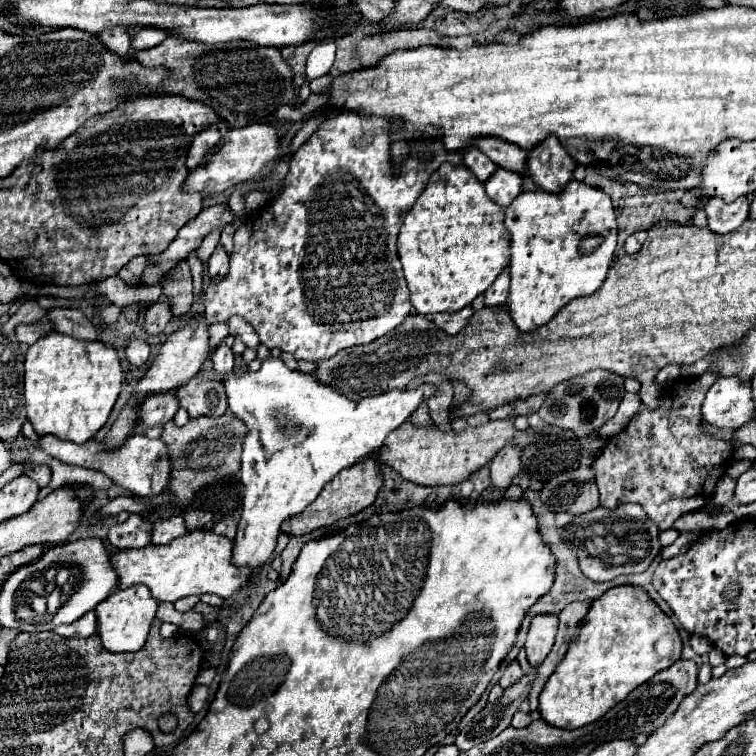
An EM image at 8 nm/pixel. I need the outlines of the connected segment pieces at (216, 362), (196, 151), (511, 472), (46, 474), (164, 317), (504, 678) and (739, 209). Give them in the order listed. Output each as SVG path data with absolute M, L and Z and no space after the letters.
M221 343L213 353L211 353L211 361L213 367L219 375L225 375L229 371L233 371L233 351L231 347L227 347L225 343Z
M209 127L209 129L203 129L191 143L189 147L189 155L187 155L187 167L189 171L195 171L203 161L205 161L205 155L209 155L209 151L213 151L213 147L217 147L221 139L221 133L217 127Z
M507 445L505 451L501 451L491 463L489 463L489 471L491 471L491 485L495 485L497 489L509 489L513 483L513 477L517 477L519 473L519 449L513 445Z
M37 465L37 467L31 467L25 471L39 487L47 487L49 481L51 481L51 467L49 465Z
M157 301L145 313L145 331L151 333L151 335L157 335L157 333L161 333L165 329L169 319L171 319L171 307L169 307L169 303Z
M511 661L509 665L507 665L507 669L505 669L505 673L501 675L501 679L499 679L499 685L505 689L505 687L509 687L509 685L513 685L519 677L523 675L523 671L521 671L521 665L517 663L517 661Z
M713 197L705 205L705 213L707 213L707 219L709 219L709 229L713 233L721 233L721 235L733 233L743 225L743 221L747 221L749 199L739 197L733 203L725 203L725 201Z

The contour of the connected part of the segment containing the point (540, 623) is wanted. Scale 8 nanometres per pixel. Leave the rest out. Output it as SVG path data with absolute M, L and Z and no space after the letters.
M535 615L531 619L527 643L525 643L527 659L531 665L543 663L543 659L551 651L557 635L557 623L559 623L557 615Z

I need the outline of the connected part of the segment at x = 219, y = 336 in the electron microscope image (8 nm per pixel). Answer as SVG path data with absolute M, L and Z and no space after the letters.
M213 323L213 325L209 327L209 337L211 337L209 347L211 347L211 351L213 351L213 349L215 349L227 335L229 335L227 323Z

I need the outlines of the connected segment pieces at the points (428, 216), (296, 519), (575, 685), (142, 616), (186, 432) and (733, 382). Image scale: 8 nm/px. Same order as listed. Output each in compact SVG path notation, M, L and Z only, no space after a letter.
M443 163L429 179L427 187L405 215L405 221L397 239L397 253L403 265L407 287L411 291L411 303L417 313L455 313L469 305L479 293L497 279L497 275L509 263L509 233L503 225L503 209L493 203L481 181L465 165Z
M367 457L365 461L359 461L359 463L355 463L353 467L345 469L345 471L339 471L321 489L321 495L317 495L317 499L313 503L309 503L309 507L305 511L285 519L285 523L281 525L281 531L287 533L287 535L305 535L305 533L311 533L319 527L327 527L327 525L331 525L339 519L355 515L361 509L373 505L373 501L375 501L381 487L383 487L383 475L381 475L379 463L373 457Z
M631 585L613 587L593 601L577 639L569 643L563 661L547 679L539 695L539 715L545 723L569 731L595 723L635 687L671 667L681 649L679 629L645 591Z
M129 587L129 589L117 589L113 591L105 601L101 601L95 607L97 613L97 631L101 637L101 643L107 651L113 653L125 653L125 651L139 651L147 639L151 621L157 611L157 599L149 595L147 587Z
M225 413L217 419L213 417L197 417L189 419L185 427L177 427L173 421L163 425L161 439L169 447L169 461L173 463L171 479L167 493L171 497L171 505L179 511L187 509L195 495L205 489L209 483L219 479L235 479L241 469L241 447L245 439L247 427L239 423L233 413Z
M721 377L707 391L703 401L703 421L713 427L737 429L753 419L755 401L751 399L749 381L741 383L737 377Z

